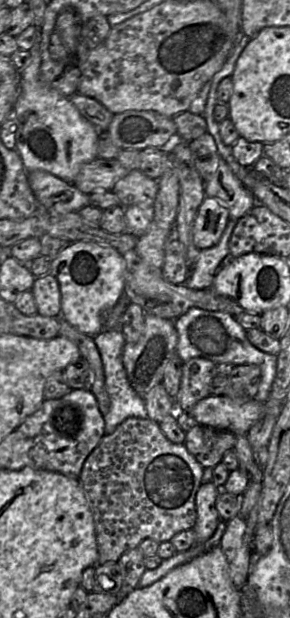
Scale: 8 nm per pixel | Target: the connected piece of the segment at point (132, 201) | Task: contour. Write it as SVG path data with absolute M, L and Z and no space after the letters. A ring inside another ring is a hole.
M139 169L125 174L111 190L119 200L120 206L138 205L151 209L158 193L158 180L146 176Z

